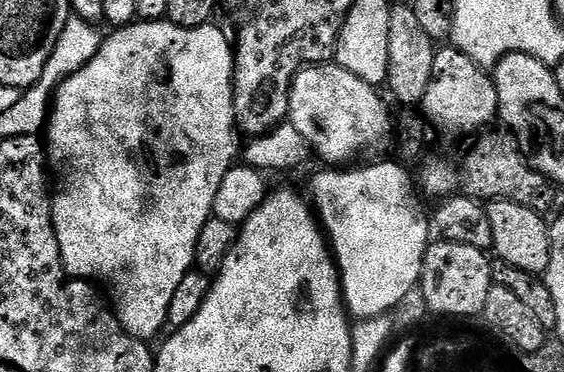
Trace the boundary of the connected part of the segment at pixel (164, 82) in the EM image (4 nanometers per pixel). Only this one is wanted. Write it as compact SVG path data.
M162 19L133 22L125 28L117 28L111 33L113 36L103 37L98 54L94 54L94 58L90 58L90 62L86 62L82 70L61 82L50 105L46 125L46 160L54 173L54 191L51 193L52 225L58 238L62 266L73 280L87 280L101 289L108 288L107 299L120 325L131 336L145 342L151 341L151 336L158 335L160 331L165 331L168 307L174 299L174 290L178 290L182 278L193 271L198 234L202 234L202 226L206 226L206 222L213 217L212 207L218 194L218 186L222 186L222 178L226 178L226 174L238 160L238 129L232 89L232 75L236 65L234 44L230 36L214 25L215 23L209 22L200 28L180 28L177 24Z

